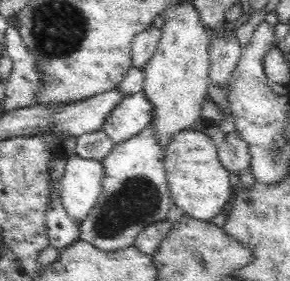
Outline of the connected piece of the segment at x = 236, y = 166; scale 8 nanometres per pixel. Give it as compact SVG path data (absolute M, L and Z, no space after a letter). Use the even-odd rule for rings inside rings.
M235 131L226 136L221 133L212 137L218 149L218 158L221 165L227 168L229 173L239 175L241 171L250 167L250 155L247 144L237 135Z

